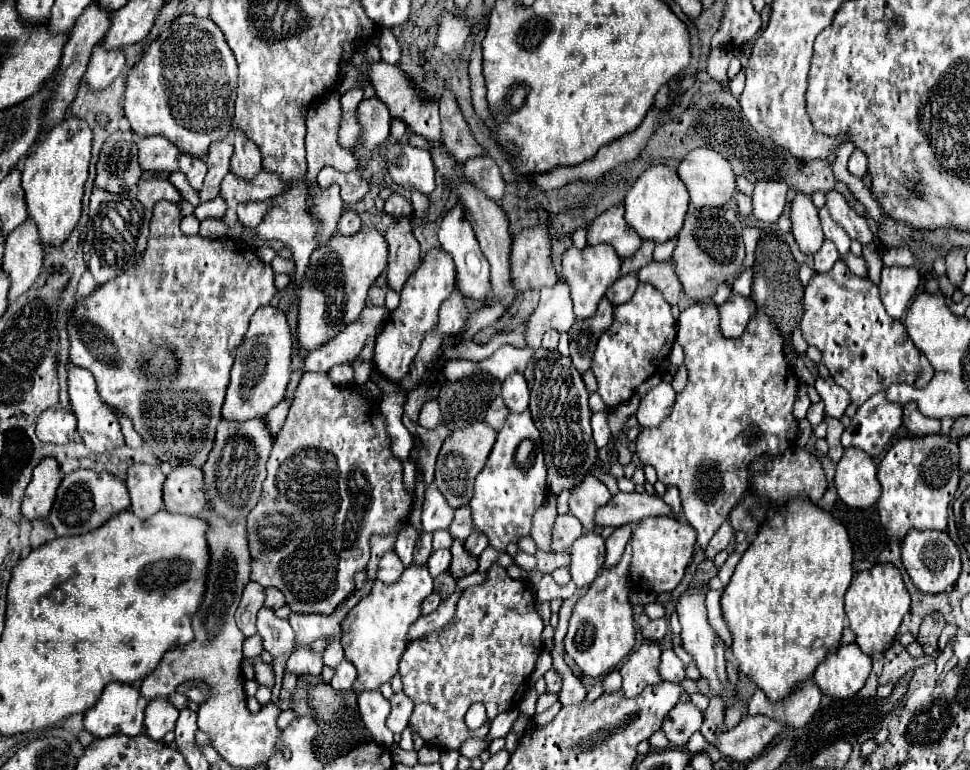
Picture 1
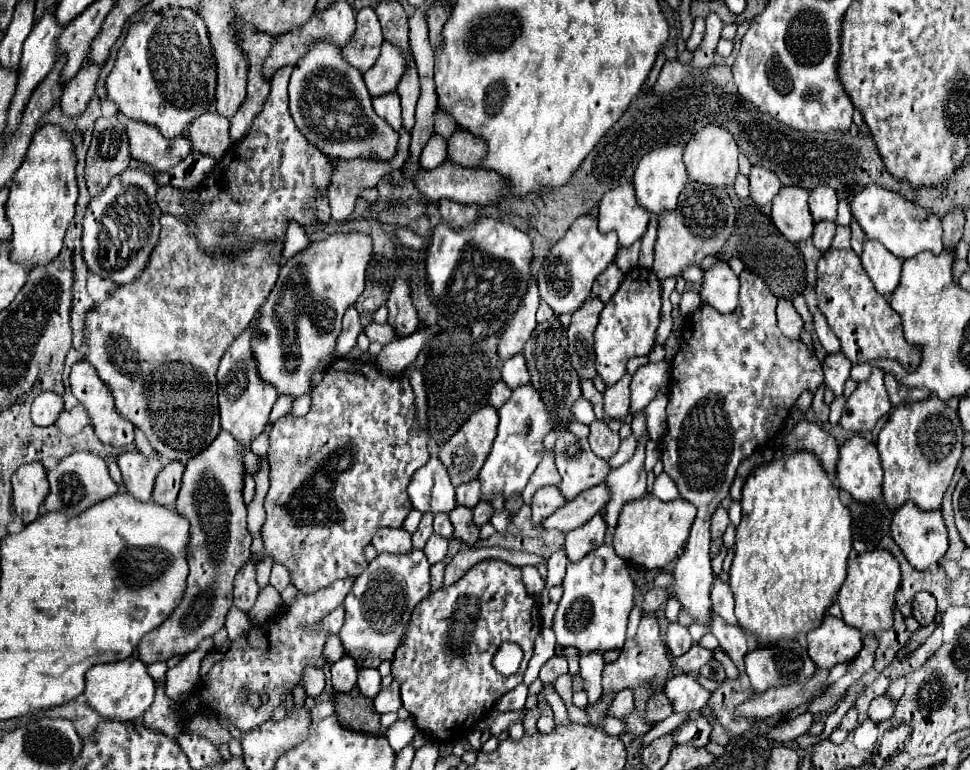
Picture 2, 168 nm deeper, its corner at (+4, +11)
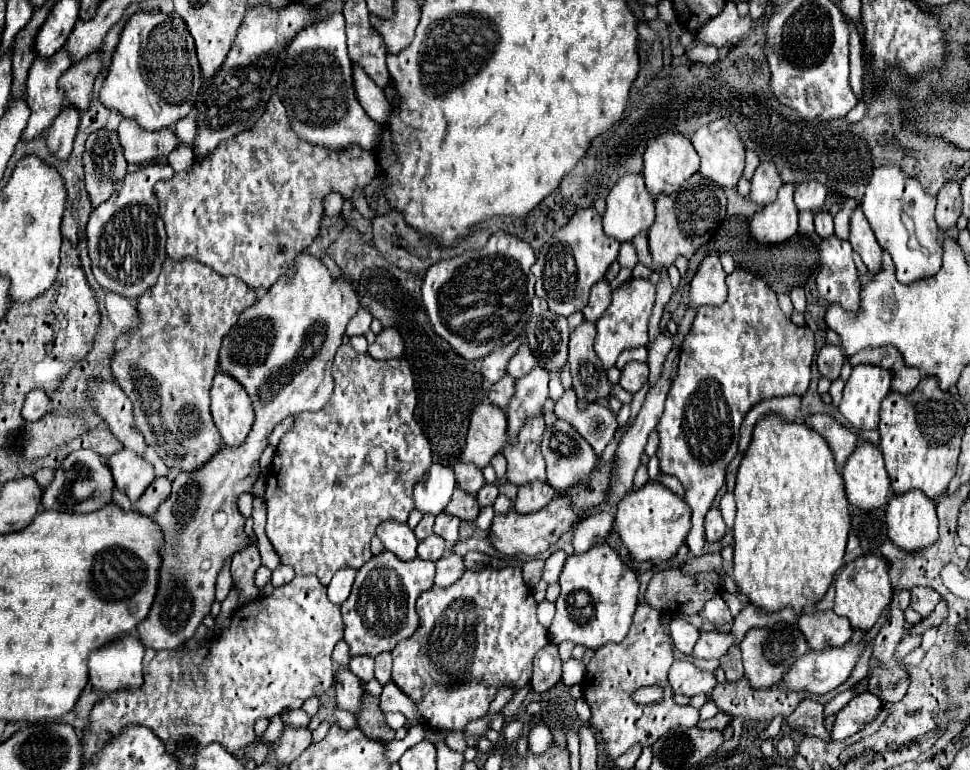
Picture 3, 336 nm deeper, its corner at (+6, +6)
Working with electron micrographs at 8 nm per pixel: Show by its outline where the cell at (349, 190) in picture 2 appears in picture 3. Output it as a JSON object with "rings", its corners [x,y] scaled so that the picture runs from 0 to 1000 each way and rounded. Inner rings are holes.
{"rings":[[[340,249],[340,252],[336,255],[336,260],[334,260],[336,281],[351,281],[353,268],[355,268],[355,257],[353,257],[348,249]]]}

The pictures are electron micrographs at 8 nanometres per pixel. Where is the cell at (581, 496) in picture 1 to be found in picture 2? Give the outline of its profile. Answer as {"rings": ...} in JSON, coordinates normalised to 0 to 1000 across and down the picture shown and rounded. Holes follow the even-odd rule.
{"rings":[[[579,560],[571,575],[571,596],[579,619],[577,638],[584,648],[594,645],[602,635],[623,627],[629,604],[610,588],[606,570],[596,570],[588,560]]]}

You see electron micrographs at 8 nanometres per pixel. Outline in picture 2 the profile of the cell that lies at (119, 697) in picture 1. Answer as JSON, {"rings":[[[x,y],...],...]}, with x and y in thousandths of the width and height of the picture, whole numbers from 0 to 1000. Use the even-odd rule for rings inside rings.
{"rings":[[[132,853],[120,861],[103,861],[89,871],[89,905],[93,918],[97,918],[109,934],[136,936],[151,926],[159,910],[159,882],[153,877],[151,864],[142,853]]]}

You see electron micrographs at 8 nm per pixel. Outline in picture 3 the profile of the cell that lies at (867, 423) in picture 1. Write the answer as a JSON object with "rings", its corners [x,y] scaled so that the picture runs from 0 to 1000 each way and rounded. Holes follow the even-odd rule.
{"rings":[[[885,473],[870,501],[866,538],[882,558],[901,558],[909,519],[918,512],[918,486],[899,473]]]}

